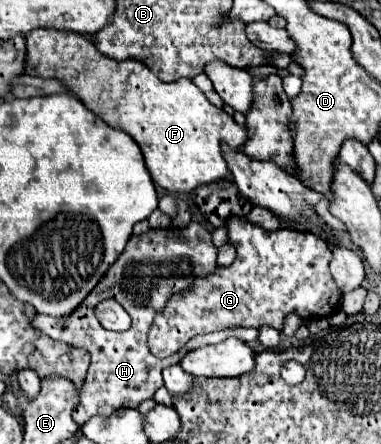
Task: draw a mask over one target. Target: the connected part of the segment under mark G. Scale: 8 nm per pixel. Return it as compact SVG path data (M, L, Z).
M229 217L225 225L229 229L229 243L237 249L237 259L229 267L219 267L189 291L171 297L171 303L155 317L149 333L153 355L169 357L199 333L263 325L281 331L287 313L317 319L339 309L341 293L329 275L331 247L327 241L295 229L265 231L243 217Z

